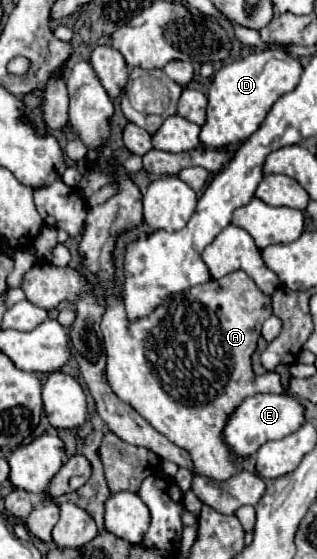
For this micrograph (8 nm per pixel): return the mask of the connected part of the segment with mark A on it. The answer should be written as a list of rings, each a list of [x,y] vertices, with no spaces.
[[[231,272],[219,280],[211,280],[207,284],[201,284],[201,286],[193,286],[187,290],[187,294],[175,294],[171,296],[171,310],[155,310],[149,318],[143,318],[143,320],[137,320],[135,324],[129,324],[127,322],[127,316],[125,316],[125,308],[123,304],[109,294],[107,298],[107,308],[105,308],[105,314],[103,314],[103,322],[101,322],[101,328],[103,328],[103,336],[105,336],[105,350],[107,350],[107,380],[113,388],[113,392],[127,404],[131,404],[157,432],[161,432],[163,436],[167,436],[175,446],[181,446],[189,452],[191,460],[193,460],[193,468],[179,468],[177,474],[175,474],[175,484],[187,492],[191,488],[191,482],[193,482],[193,476],[195,474],[201,474],[201,476],[207,476],[207,478],[213,478],[213,480],[229,480],[231,476],[237,476],[239,474],[239,466],[233,458],[233,454],[229,452],[227,444],[223,442],[221,438],[221,430],[229,418],[229,414],[247,398],[247,396],[255,396],[259,392],[271,392],[271,394],[281,394],[283,388],[281,388],[280,376],[276,372],[266,372],[263,375],[253,374],[253,368],[251,368],[251,354],[255,352],[257,348],[257,340],[261,336],[261,324],[271,316],[271,298],[269,296],[263,296],[263,292],[259,292],[257,284],[245,274],[245,272]]]

